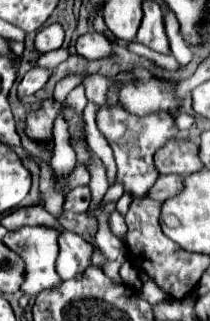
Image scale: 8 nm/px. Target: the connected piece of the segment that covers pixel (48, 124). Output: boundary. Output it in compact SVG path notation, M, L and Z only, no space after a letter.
M46 99L42 103L42 107L38 111L32 111L28 121L26 121L28 137L46 143L50 139L54 117L56 117L56 101L54 99Z

